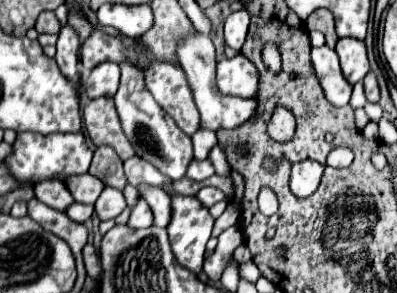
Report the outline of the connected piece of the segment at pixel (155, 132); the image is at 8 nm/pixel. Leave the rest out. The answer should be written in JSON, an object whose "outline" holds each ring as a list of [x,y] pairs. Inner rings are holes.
{"outline":[[[122,63],[120,69],[122,69],[122,79],[120,79],[118,93],[114,97],[114,105],[116,105],[124,135],[132,143],[138,157],[152,163],[166,177],[182,179],[186,175],[190,161],[194,159],[192,139],[172,121],[172,117],[168,117],[168,113],[164,113],[164,109],[154,101],[148,89],[144,89],[142,71],[138,71],[132,63]]]}

